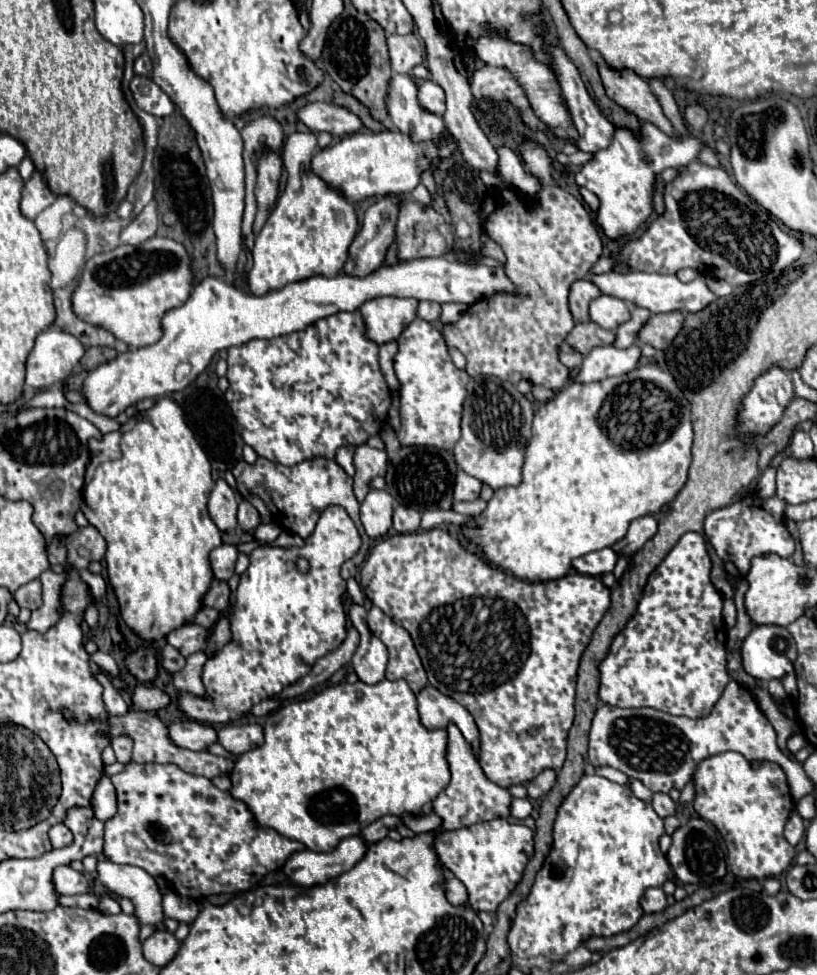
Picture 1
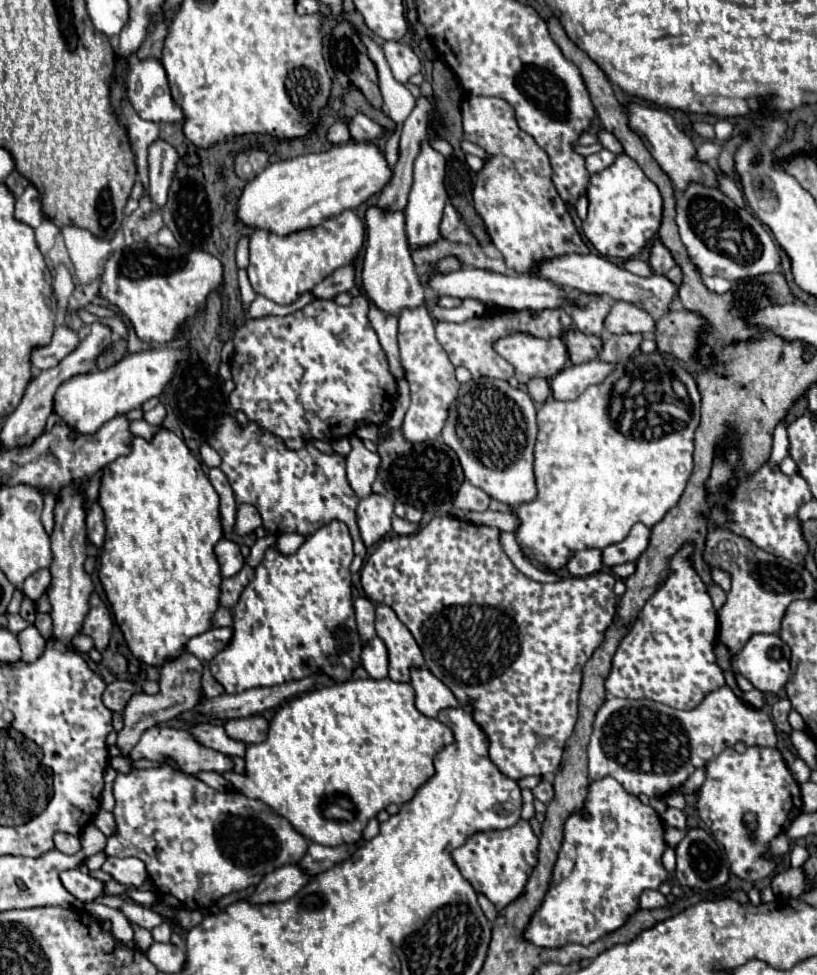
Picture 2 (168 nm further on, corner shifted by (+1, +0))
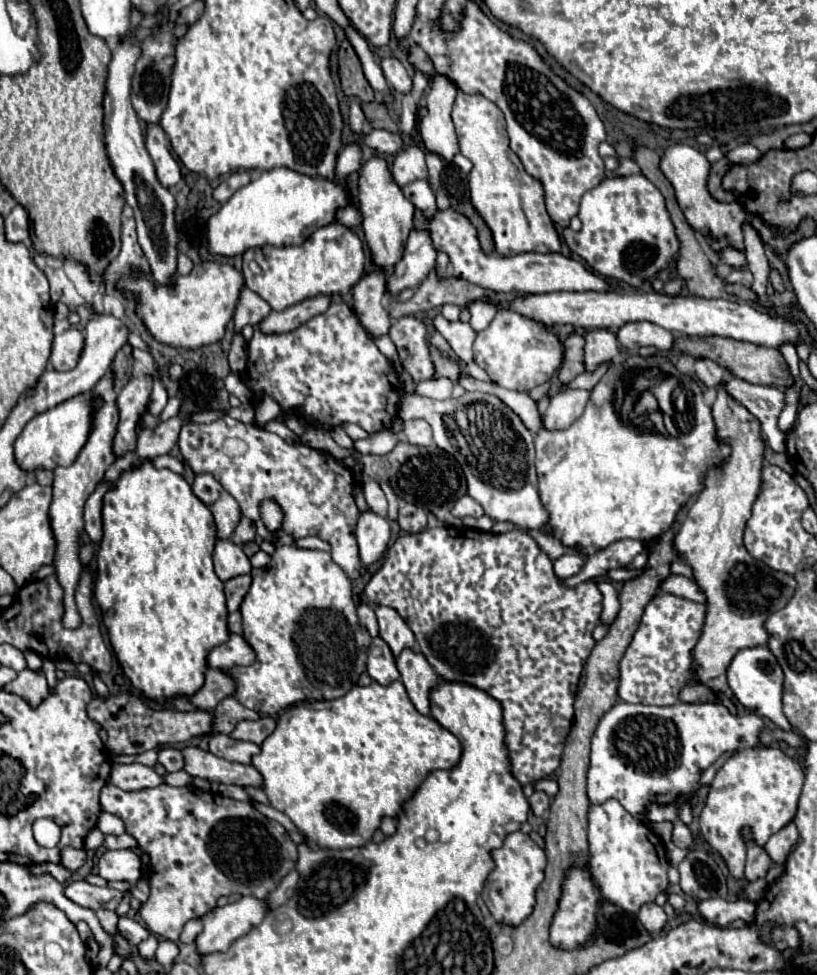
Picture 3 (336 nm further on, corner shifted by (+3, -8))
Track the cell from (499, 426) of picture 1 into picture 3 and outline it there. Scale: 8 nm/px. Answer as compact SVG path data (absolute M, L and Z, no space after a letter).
M466 392L460 400L432 400L420 394L406 394L398 404L398 416L402 420L410 420L412 416L416 416L432 426L434 442L442 450L458 458L468 480L468 494L480 502L486 516L496 522L510 522L520 530L544 530L544 526L548 524L548 512L538 496L538 480L534 470L534 436L504 402L484 392Z

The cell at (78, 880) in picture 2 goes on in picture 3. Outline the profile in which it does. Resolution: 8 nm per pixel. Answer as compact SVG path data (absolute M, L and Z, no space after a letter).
M86 880L82 882L72 882L64 894L84 906L84 908L90 908L90 910L98 910L98 908L110 908L110 910L116 910L116 906L120 904L120 900L124 898L124 892L120 890L114 890L114 888L100 888L100 886L92 886L88 884Z

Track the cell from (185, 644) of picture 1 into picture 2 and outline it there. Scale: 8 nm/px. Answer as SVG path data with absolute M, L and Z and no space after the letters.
M210 628L204 634L198 634L186 642L186 650L198 660L212 660L232 638L230 628Z

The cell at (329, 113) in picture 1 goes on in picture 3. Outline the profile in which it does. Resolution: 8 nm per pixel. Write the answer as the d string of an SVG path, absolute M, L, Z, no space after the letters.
M372 130L362 138L362 142L380 154L396 154L404 146L402 134L392 134L386 130Z

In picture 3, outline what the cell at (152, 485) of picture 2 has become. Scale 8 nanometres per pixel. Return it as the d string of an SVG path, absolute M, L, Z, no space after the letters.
M142 462L138 468L126 470L118 478L116 488L104 496L102 516L104 516L104 538L98 548L98 578L96 578L94 598L102 610L102 622L108 630L114 654L116 654L124 674L130 678L132 686L138 688L146 698L154 700L156 704L166 704L174 698L192 698L204 686L204 674L208 670L208 662L206 662L208 652L214 646L220 646L222 642L226 642L230 636L228 626L226 626L228 610L226 610L222 580L214 574L214 566L212 566L212 550L216 544L214 518L212 518L210 510L206 510L206 506L202 506L202 502L198 502L198 498L194 498L190 484L180 474L174 474L170 470L158 470L150 462Z

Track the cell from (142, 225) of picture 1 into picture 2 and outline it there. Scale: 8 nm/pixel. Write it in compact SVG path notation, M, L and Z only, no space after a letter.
M156 140L148 150L150 200L156 210L166 204L166 194L168 194L172 174L176 168L176 158L178 158L176 150L164 140Z

